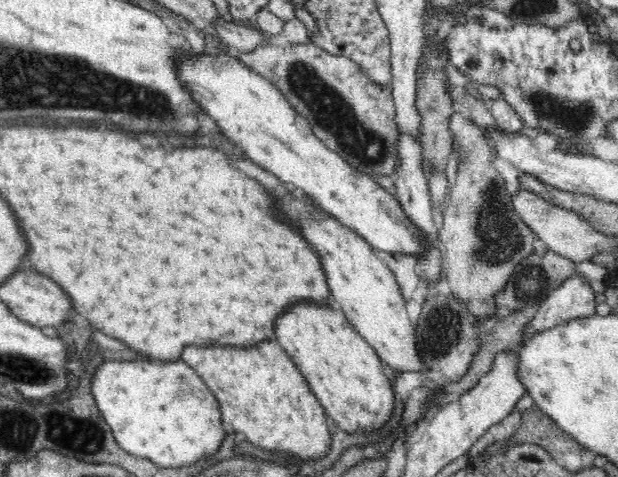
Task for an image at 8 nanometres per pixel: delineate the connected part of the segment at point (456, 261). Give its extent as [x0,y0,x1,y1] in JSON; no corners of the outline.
[438,110,535,317]

